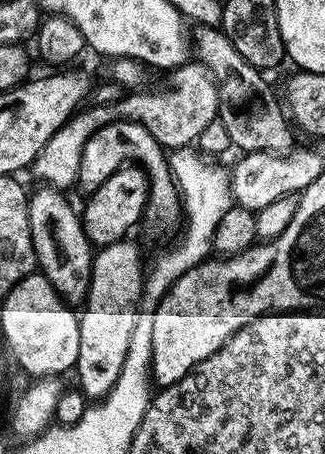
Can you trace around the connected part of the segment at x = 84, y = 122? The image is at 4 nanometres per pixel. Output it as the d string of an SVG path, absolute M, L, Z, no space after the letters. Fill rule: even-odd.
M197 63L178 66L169 77L170 86L167 89L144 87L139 91L130 91L122 101L114 105L91 104L71 117L64 127L60 127L60 131L56 131L56 135L52 135L52 139L48 139L48 143L44 143L40 155L36 155L32 172L42 180L39 182L51 189L69 190L69 185L73 186L78 180L80 159L84 155L86 140L105 125L111 125L119 119L135 121L148 127L152 139L160 142L167 151L193 146L194 140L210 124L218 121L218 85L214 76Z

